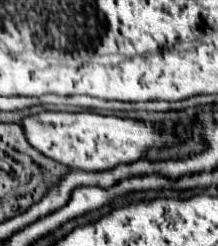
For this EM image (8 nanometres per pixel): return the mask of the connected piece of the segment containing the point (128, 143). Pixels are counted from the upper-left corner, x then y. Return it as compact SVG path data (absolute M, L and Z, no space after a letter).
M38 112L26 116L20 122L24 136L32 148L42 152L44 156L78 170L108 170L118 164L130 164L144 156L144 152L152 146L174 144L176 138L170 134L154 132L154 128L146 122L122 120L116 116L100 116L92 112Z

